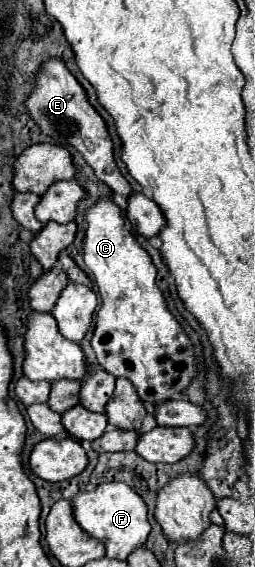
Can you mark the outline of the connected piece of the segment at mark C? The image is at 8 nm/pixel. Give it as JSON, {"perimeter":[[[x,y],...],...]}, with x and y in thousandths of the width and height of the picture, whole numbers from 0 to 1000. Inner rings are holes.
{"perimeter":[[[384,353],[337,377],[329,462],[376,490],[400,526],[353,603],[384,638],[455,667],[510,667],[557,709],[620,716],[698,702],[769,663],[761,610],[651,540],[580,444],[486,402],[471,367],[439,353]]]}

